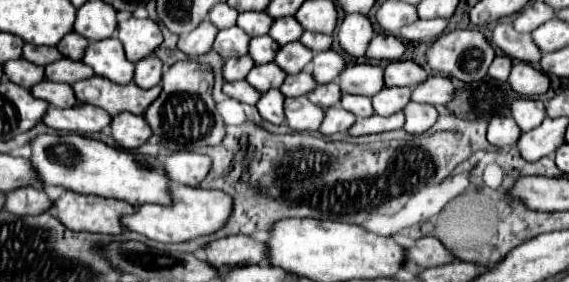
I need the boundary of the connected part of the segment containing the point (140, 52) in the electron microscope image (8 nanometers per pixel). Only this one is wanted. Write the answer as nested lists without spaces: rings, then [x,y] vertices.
[[[132,16],[124,22],[118,22],[116,36],[124,46],[126,58],[134,64],[162,44],[162,32],[158,24],[150,18],[138,20]]]

